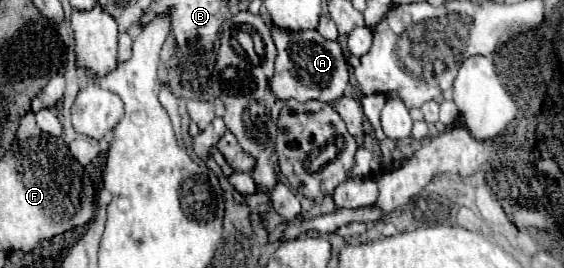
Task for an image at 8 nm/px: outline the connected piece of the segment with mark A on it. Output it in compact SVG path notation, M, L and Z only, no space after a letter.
M271 25L271 33L277 45L275 75L271 79L271 91L279 99L319 99L319 101L337 101L343 97L343 91L349 83L349 67L343 57L343 49L337 41L327 41L317 31L283 31Z

